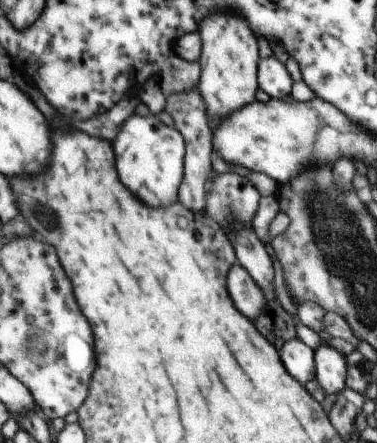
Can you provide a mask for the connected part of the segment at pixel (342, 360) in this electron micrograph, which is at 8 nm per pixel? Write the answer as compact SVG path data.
M321 343L320 347L315 351L317 376L316 381L320 383L320 387L324 389L326 394L338 394L346 387L348 383L348 362L346 355L338 352L325 343Z

